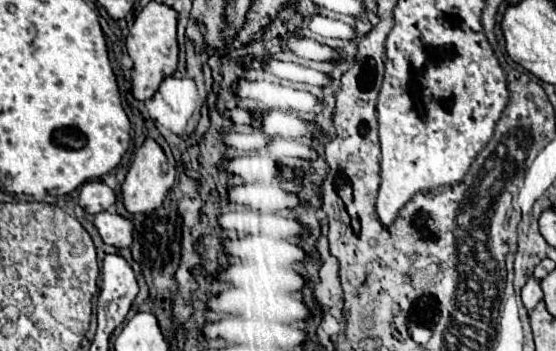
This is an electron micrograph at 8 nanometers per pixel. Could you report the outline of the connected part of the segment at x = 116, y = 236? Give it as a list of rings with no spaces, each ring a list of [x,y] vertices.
[[[102,211],[96,215],[94,219],[94,225],[98,227],[104,243],[108,245],[114,245],[114,247],[130,247],[132,243],[132,229],[134,229],[134,223],[118,213],[108,213],[108,211]]]

